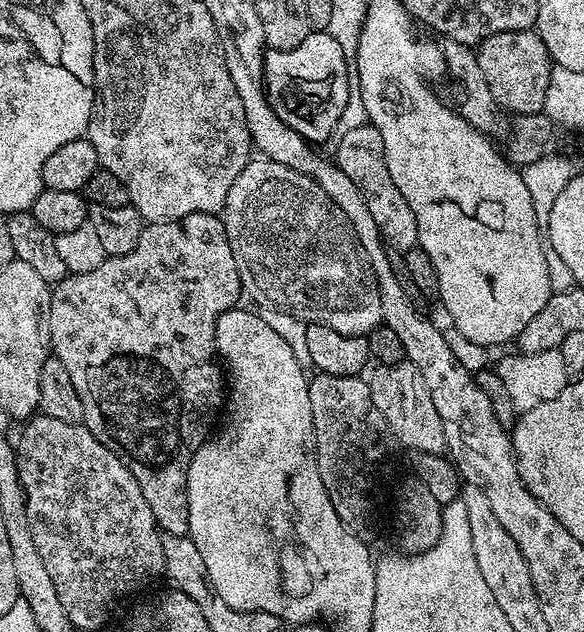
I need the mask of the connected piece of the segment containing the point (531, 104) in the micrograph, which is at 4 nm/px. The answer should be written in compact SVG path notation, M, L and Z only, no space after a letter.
M538 31L493 34L478 45L477 55L485 82L489 82L489 90L493 90L493 98L500 108L521 116L544 111L553 65Z

